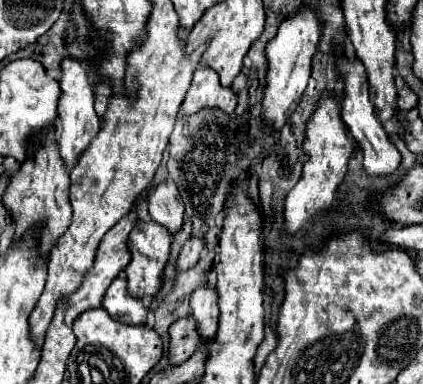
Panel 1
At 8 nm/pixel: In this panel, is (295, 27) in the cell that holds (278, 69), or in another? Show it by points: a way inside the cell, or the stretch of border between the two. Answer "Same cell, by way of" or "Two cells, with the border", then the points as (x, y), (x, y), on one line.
Same cell, by way of (290, 49)

